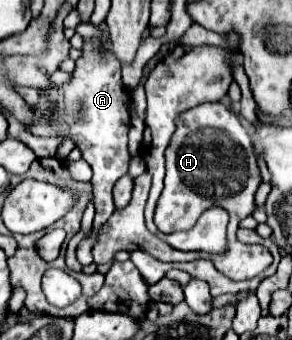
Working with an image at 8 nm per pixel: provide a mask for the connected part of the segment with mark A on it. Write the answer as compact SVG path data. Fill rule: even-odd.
M85 42L83 56L77 60L77 68L69 84L61 88L51 88L49 92L25 88L23 98L33 106L35 112L35 126L31 128L31 132L41 136L47 134L47 130L55 130L57 134L75 140L77 148L81 148L83 152L83 160L87 160L93 168L91 184L95 192L95 222L91 236L87 236L77 246L77 260L83 266L95 264L91 250L97 244L97 236L103 224L115 212L111 190L115 182L127 174L127 166L131 160L127 148L131 118L127 108L127 90L121 82L121 64L115 60L115 56L111 56L111 52L99 56L97 48L91 42Z

